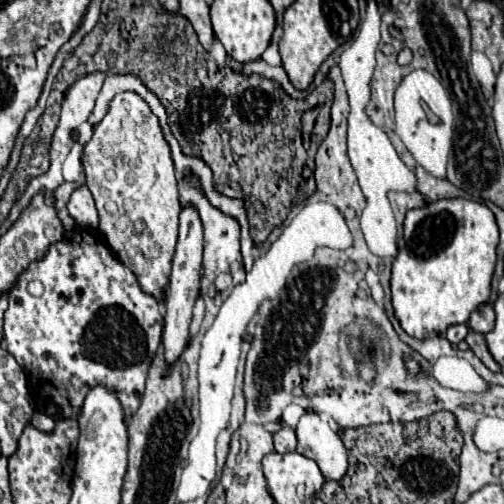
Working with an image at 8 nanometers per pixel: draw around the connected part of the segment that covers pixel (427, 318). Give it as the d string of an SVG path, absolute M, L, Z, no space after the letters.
M465 198L427 202L423 208L407 212L403 238L405 246L399 248L399 254L391 266L391 304L401 328L409 336L425 340L431 334L443 336L453 324L465 324L471 312L479 310L489 300L491 276L497 260L495 248L499 242L493 212L487 206Z

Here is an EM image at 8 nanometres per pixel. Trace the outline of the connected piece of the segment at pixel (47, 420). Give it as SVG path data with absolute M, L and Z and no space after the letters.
M35 412L31 424L33 424L37 430L41 430L41 432L53 432L53 428L55 428L55 420L53 420L51 416L43 414L43 412Z

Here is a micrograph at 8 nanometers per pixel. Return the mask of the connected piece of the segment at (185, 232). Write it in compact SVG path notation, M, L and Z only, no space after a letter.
M183 208L179 216L179 242L173 256L173 270L167 286L167 302L165 302L165 328L163 328L163 348L165 362L173 366L189 340L189 326L193 318L193 306L199 298L199 280L201 280L201 254L203 254L203 228L197 212L193 208Z

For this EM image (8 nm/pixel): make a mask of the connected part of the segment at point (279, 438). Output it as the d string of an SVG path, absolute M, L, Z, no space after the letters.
M281 422L281 428L273 434L273 442L275 442L275 450L279 454L285 452L293 452L297 446L297 436L293 432L293 428L289 428L285 422Z

